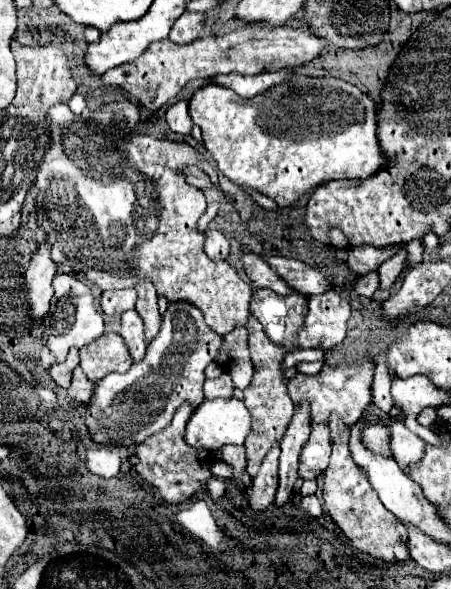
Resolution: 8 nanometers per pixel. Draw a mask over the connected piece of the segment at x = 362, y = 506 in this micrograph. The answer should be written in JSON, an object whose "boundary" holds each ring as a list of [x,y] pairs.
{"boundary":[[[330,416],[330,432],[332,432],[332,458],[324,472],[324,506],[326,512],[332,516],[332,520],[342,528],[342,532],[350,538],[352,546],[363,553],[376,556],[380,560],[392,562],[394,560],[394,544],[400,540],[406,540],[406,528],[392,516],[384,504],[380,504],[380,498],[376,496],[374,488],[366,480],[366,474],[354,464],[350,450],[348,450],[348,438],[350,428],[342,424],[338,416]]]}

